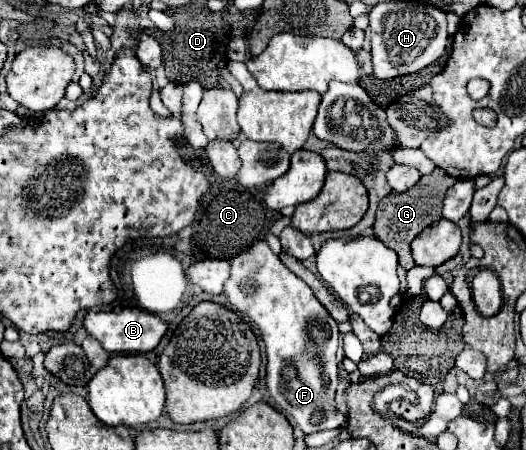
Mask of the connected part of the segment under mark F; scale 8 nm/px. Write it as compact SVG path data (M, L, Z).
M256 242L246 252L230 260L230 278L224 292L246 322L250 322L266 344L266 386L270 396L294 418L304 434L342 428L346 414L336 406L334 394L338 386L338 324L314 296L312 288L288 270L266 242Z

